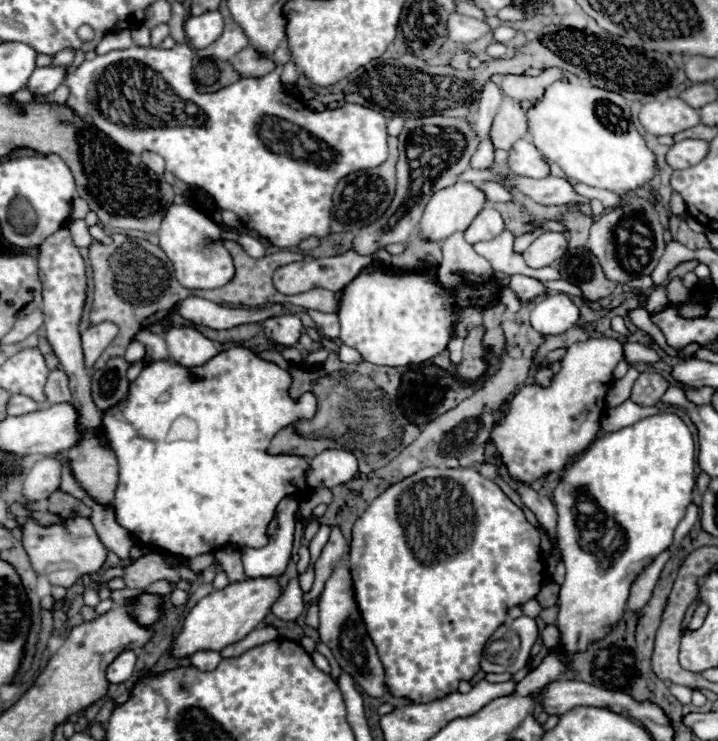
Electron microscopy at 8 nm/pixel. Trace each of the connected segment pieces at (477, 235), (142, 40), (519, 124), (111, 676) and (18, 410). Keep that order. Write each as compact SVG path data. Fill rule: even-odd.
M484 207L476 219L472 221L472 225L464 231L464 239L468 243L480 243L480 241L490 241L496 235L500 235L504 229L504 221L500 217L500 213L494 207Z
M144 25L136 27L132 39L134 39L136 45L140 45L140 47L148 47L148 45L150 45L150 31L148 31L148 27L144 27Z
M504 99L492 125L494 149L510 149L518 139L526 137L528 121L526 113L516 99Z
M124 651L112 661L112 665L106 671L106 677L110 683L122 683L134 673L134 667L136 667L136 653Z
M12 395L6 405L8 415L26 415L26 413L32 413L38 409L40 409L40 405L34 399L24 397L24 395Z

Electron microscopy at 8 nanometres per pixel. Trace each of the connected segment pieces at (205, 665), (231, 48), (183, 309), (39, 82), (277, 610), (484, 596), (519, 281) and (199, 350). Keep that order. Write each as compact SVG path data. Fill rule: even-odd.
M198 651L190 659L192 667L196 667L200 671L212 671L212 669L218 667L220 661L222 661L222 657L220 657L218 651Z
M228 23L224 27L222 37L210 47L196 51L196 55L208 57L214 61L228 61L232 55L236 55L236 51L242 51L244 47L248 47L248 39L244 39L244 33L240 31L240 27L236 27L236 23Z
M188 297L178 305L178 313L192 321L194 325L204 325L210 329L230 329L242 323L250 321L264 321L268 317L280 315L284 311L284 305L276 303L266 309L232 309L232 307L222 307L218 303L200 299L200 297Z
M48 65L48 67L38 67L32 73L32 79L28 81L28 87L36 93L36 97L50 95L58 85L64 83L66 71L70 65Z
M298 577L290 579L278 597L278 601L272 605L272 613L284 621L294 621L302 615L304 611L304 591L300 589Z
M426 467L388 487L382 495L378 495L372 501L372 505L364 511L364 515L354 523L348 563L352 567L352 579L356 583L356 601L360 603L360 613L364 615L368 635L372 635L372 641L376 643L380 661L386 671L386 679L384 679L386 687L394 697L406 697L414 703L430 703L434 699L442 699L448 693L454 693L462 679L470 681L474 673L480 669L480 655L484 643L506 621L508 609L536 597L544 581L544 563L540 559L540 531L526 521L524 511L518 505L514 505L510 497L494 481L482 477L472 467L466 469Z
M512 275L510 289L516 293L520 301L532 301L538 295L544 295L544 285L538 279L526 277L526 275Z
M172 327L164 339L170 359L182 367L200 367L218 355L214 341L206 339L194 327Z

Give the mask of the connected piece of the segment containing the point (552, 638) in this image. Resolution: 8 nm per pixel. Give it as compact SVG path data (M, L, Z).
M548 625L548 627L542 631L542 641L544 641L544 645L546 645L548 651L556 649L556 647L560 645L560 631L558 631L556 627Z

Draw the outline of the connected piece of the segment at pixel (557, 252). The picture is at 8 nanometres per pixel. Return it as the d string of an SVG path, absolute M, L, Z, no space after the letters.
M546 231L540 237L536 237L536 241L524 251L524 259L530 267L540 269L540 267L548 267L556 259L560 259L566 253L566 249L568 249L568 243L562 233Z

